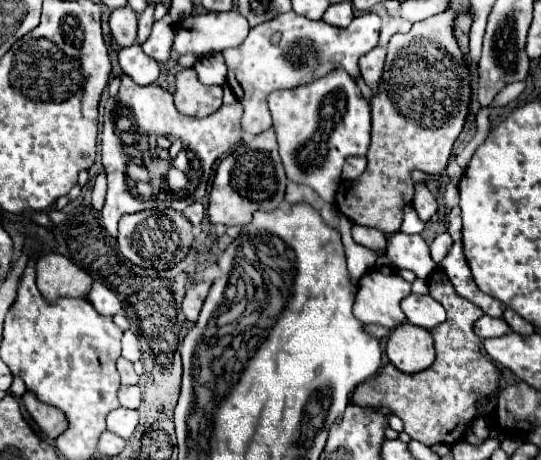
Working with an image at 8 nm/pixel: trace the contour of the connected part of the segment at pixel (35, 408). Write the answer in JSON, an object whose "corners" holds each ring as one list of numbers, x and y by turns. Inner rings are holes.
{"corners":[[32,391,24,393,22,401,24,401,28,413,32,415,32,419,36,421,36,425,46,433,46,437,56,439,56,437,60,437,60,433,64,433,64,429,68,429,68,419,64,417,64,413,52,405,38,401]]}

